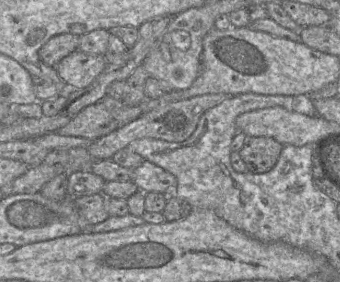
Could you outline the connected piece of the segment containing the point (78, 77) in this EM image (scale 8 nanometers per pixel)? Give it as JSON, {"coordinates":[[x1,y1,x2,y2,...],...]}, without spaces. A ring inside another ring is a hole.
{"coordinates":[[75,50,62,59,55,68,68,91,88,87,106,67,104,55]]}

